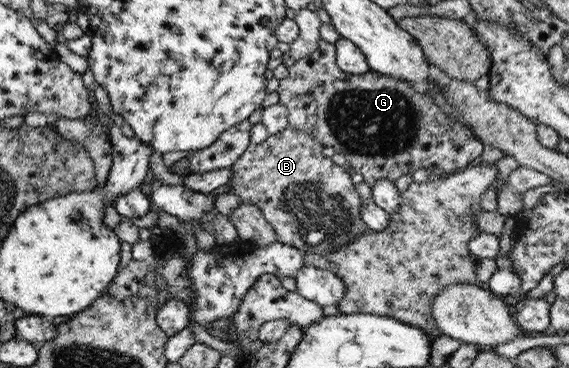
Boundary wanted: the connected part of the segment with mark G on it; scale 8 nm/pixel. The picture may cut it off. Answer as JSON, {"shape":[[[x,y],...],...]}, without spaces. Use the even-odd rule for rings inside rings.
{"shape":[[[319,38],[316,51],[310,56],[295,60],[286,77],[279,79],[279,105],[286,108],[287,125],[296,131],[310,131],[322,147],[331,147],[334,154],[345,156],[346,167],[353,174],[362,175],[363,182],[371,186],[377,179],[394,182],[400,175],[411,175],[416,169],[426,169],[431,178],[444,178],[460,172],[478,162],[483,143],[473,131],[446,118],[439,105],[418,94],[410,84],[392,79],[375,71],[349,74],[335,64],[333,43]]]}

